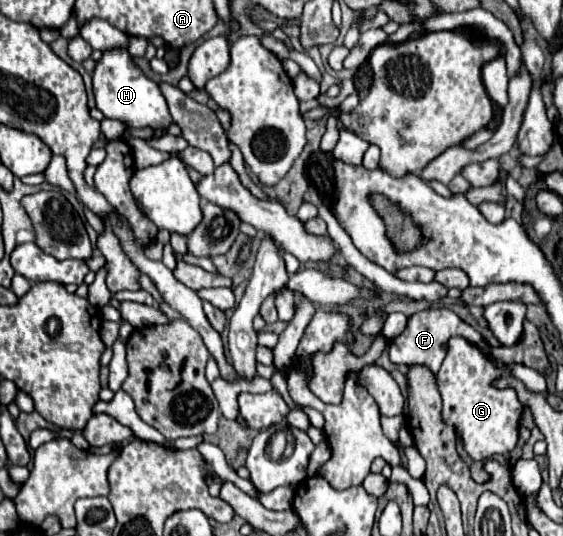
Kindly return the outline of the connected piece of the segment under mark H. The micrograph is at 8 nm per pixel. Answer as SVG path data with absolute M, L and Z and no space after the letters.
M116 47L114 51L102 51L102 57L92 73L92 91L96 107L104 113L104 117L120 119L128 127L166 129L172 123L166 99L158 85L142 73L142 69L130 59L128 51L122 51L122 47Z

